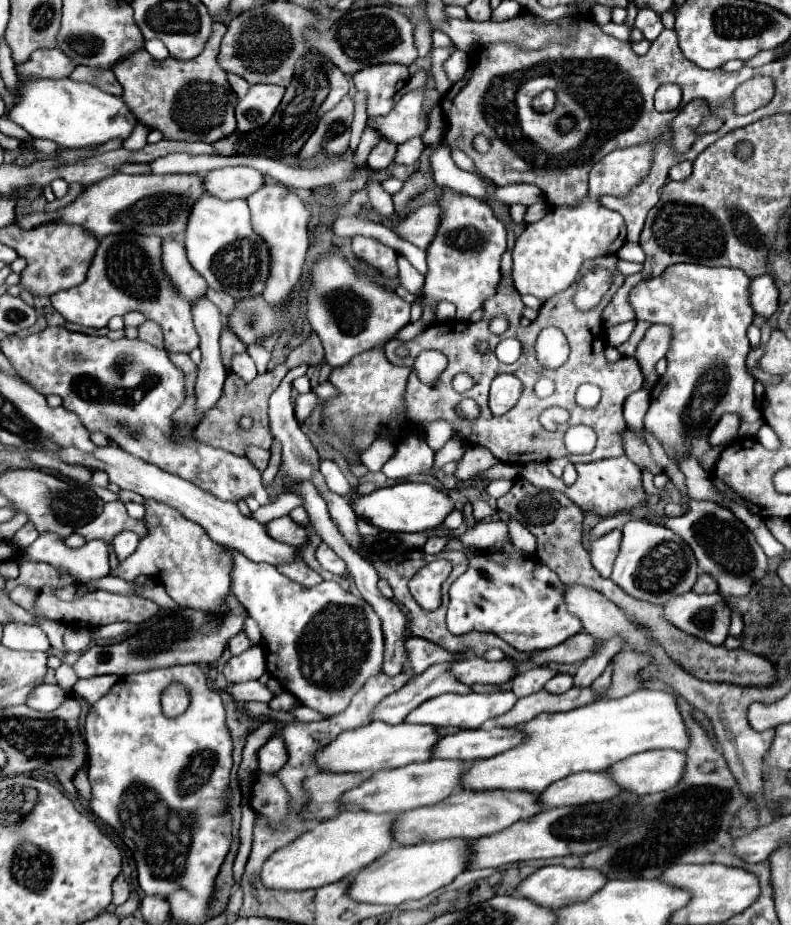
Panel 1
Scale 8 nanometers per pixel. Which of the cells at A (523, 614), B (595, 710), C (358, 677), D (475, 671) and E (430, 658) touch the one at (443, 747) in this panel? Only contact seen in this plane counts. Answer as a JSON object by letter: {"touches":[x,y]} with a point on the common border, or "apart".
{"A":"apart","B":{"touches":[503,750]},"C":"apart","D":"apart","E":"apart"}

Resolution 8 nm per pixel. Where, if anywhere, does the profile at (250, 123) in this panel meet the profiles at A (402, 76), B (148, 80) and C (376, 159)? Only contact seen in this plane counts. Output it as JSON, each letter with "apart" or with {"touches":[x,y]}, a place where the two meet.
{"A":"apart","B":{"touches":[234,115]},"C":"apart"}

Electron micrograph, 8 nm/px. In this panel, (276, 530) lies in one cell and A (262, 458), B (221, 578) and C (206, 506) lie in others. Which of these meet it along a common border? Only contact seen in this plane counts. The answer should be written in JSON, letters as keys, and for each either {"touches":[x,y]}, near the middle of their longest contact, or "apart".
{"A":"apart","B":"apart","C":{"touches":[278,539]}}

